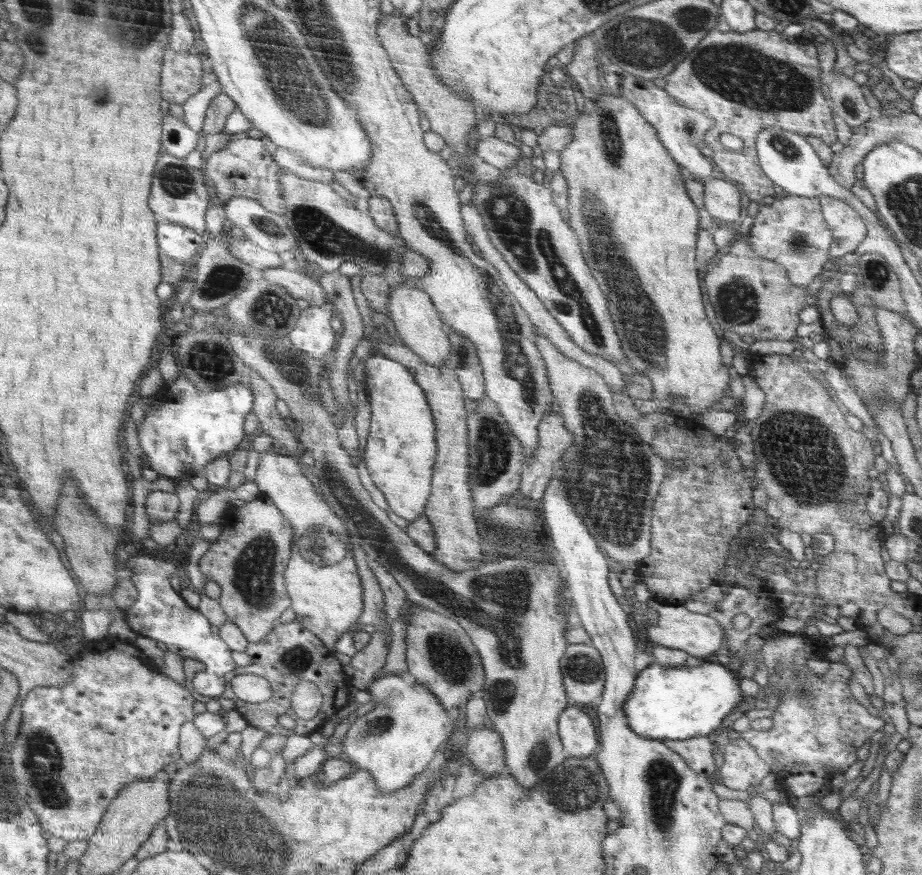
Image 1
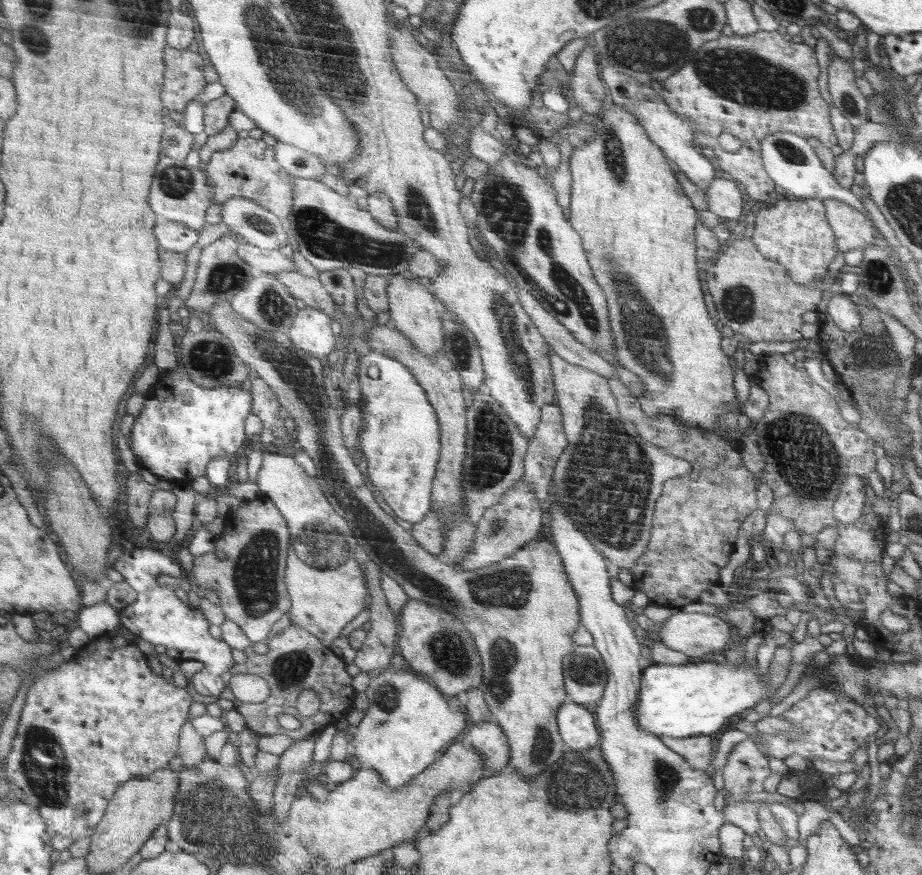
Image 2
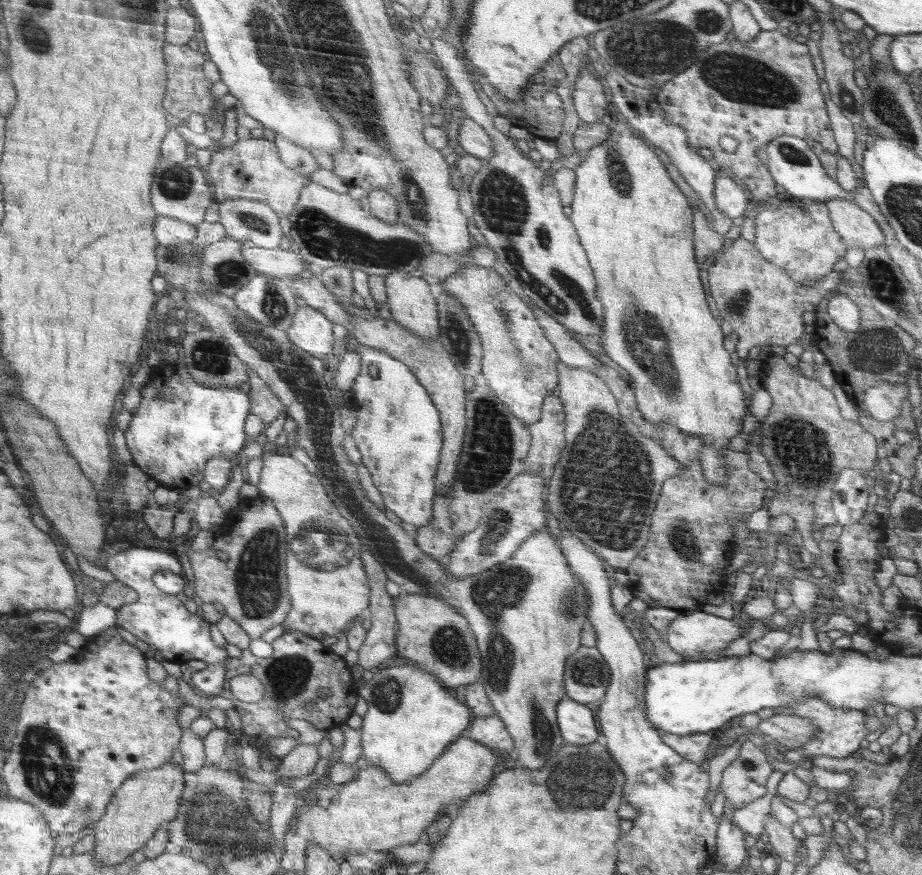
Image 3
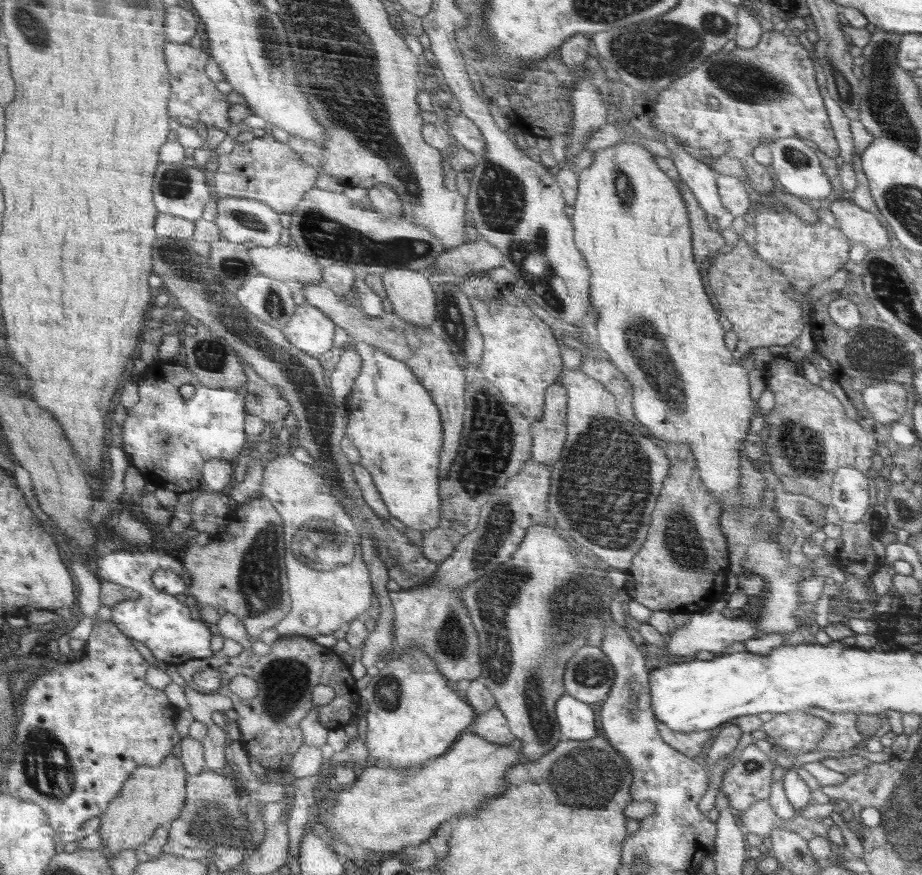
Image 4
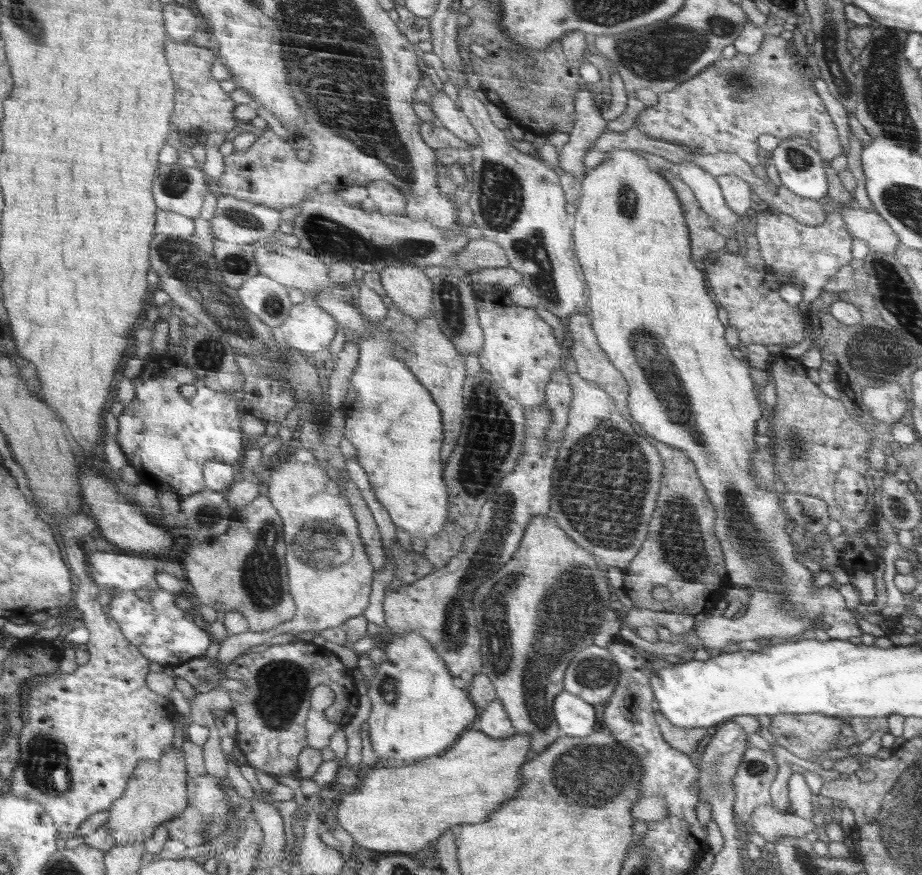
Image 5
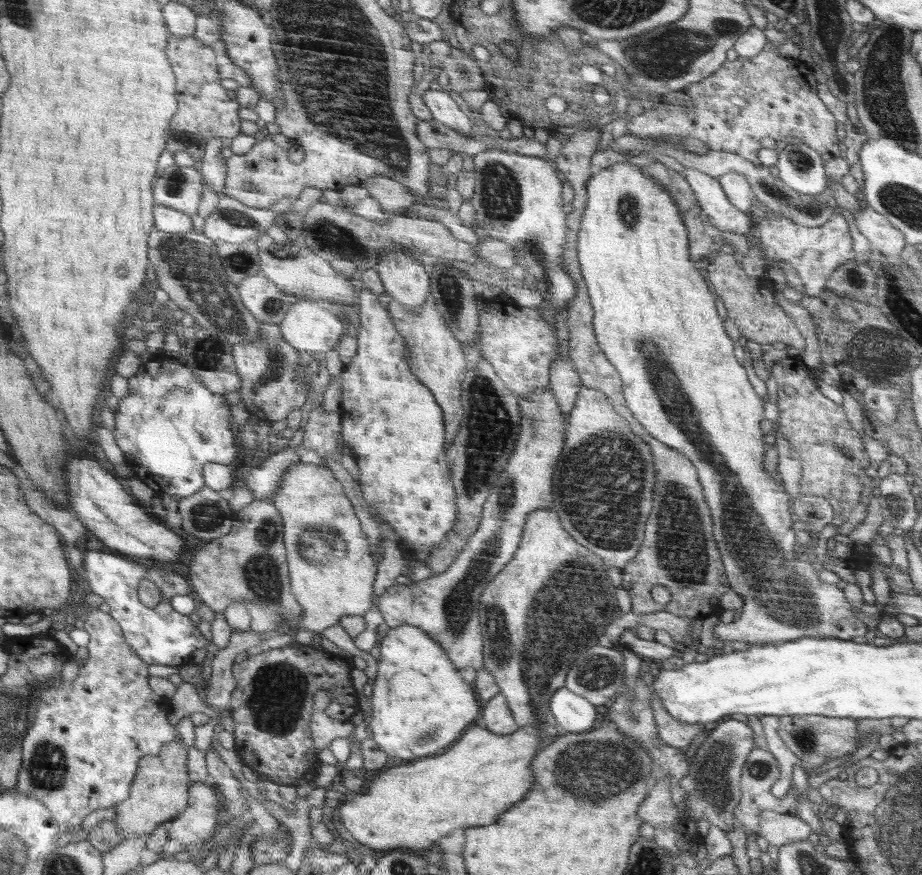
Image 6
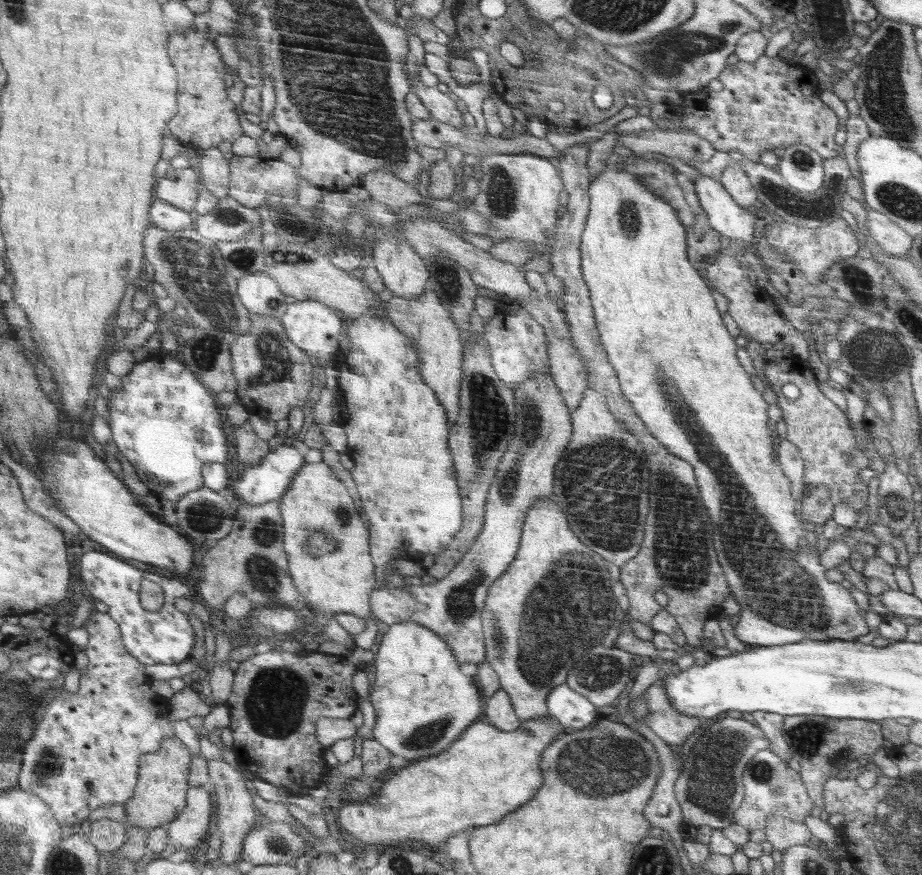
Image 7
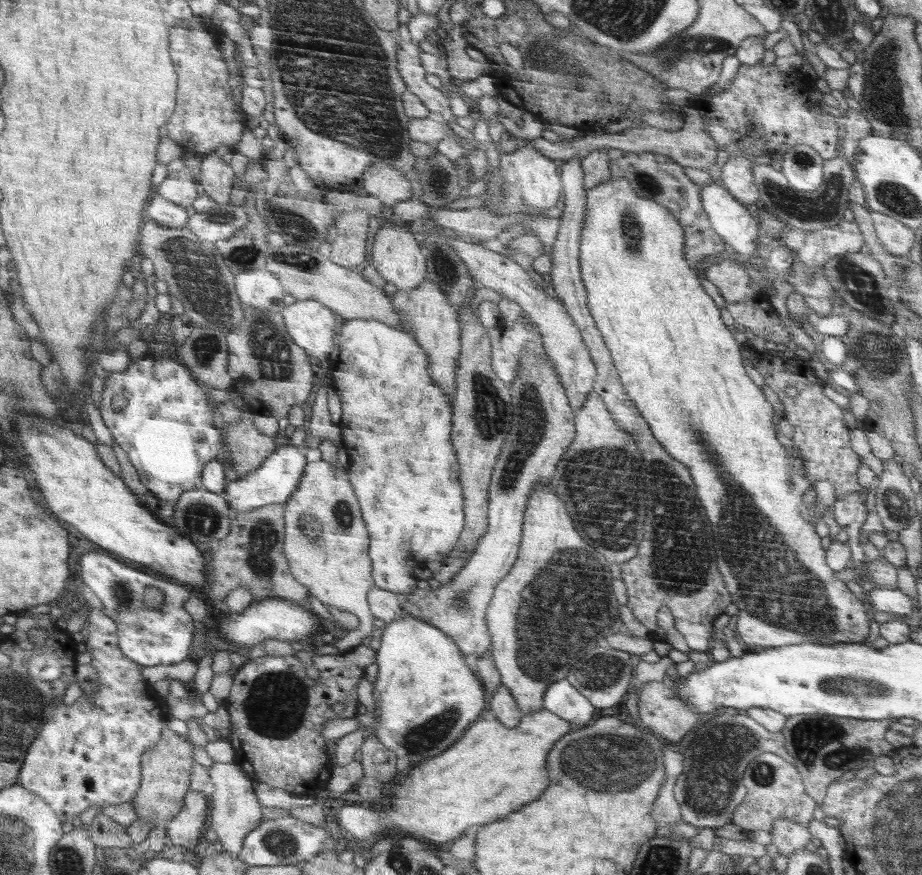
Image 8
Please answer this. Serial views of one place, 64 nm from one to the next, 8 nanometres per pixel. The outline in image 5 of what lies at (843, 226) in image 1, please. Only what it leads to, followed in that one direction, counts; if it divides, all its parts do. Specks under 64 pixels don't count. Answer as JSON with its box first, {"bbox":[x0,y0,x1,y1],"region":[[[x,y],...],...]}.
{"bbox":[840,204,900,254],"region":[[[841,204],[840,213],[848,226],[852,238],[861,238],[872,251],[895,254],[900,246],[899,236],[892,230],[887,220],[875,210]]]}

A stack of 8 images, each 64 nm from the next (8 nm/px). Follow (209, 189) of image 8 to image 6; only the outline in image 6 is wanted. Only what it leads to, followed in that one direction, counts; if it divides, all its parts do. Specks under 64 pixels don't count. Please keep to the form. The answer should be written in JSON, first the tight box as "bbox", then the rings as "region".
{"bbox":[199,138,229,194],"region":[[[215,138],[206,146],[206,154],[199,164],[204,174],[207,186],[219,193],[226,194],[226,185],[229,175],[229,158],[222,154],[226,145],[222,144],[220,138]]]}

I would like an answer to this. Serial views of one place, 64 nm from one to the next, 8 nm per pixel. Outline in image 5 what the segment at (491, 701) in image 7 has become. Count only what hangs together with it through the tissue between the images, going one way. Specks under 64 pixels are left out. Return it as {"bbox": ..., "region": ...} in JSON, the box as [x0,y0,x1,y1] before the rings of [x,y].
{"bbox":[473,697,516,739],"region":[[[498,697],[480,713],[480,722],[477,722],[473,729],[484,731],[497,739],[512,737],[516,733],[509,714]]]}

